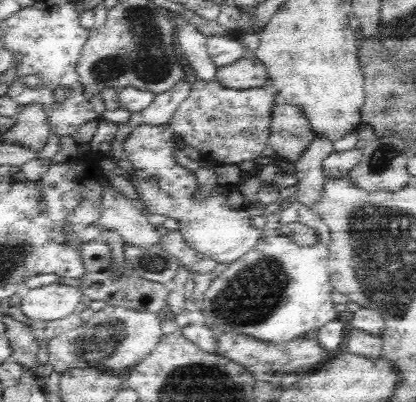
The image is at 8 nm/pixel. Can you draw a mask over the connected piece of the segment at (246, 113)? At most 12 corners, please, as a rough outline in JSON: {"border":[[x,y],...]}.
{"border":[[197,80],[167,126],[209,166],[267,148],[277,95]]}

